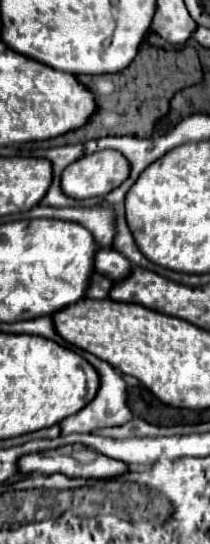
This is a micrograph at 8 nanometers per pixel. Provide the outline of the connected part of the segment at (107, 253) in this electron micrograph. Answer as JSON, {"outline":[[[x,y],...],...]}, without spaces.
{"outline":[[[104,247],[100,251],[96,251],[96,273],[108,277],[110,281],[124,279],[130,273],[130,269],[132,269],[132,265],[118,251],[104,249]]]}

